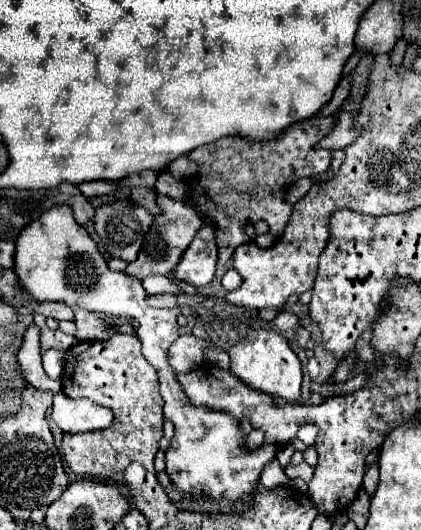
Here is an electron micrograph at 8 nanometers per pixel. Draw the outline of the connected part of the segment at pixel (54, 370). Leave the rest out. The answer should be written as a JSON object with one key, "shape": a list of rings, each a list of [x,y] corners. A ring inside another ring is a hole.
{"shape":[[[47,349],[43,353],[43,369],[51,379],[61,379],[63,367],[65,367],[65,351]]]}

